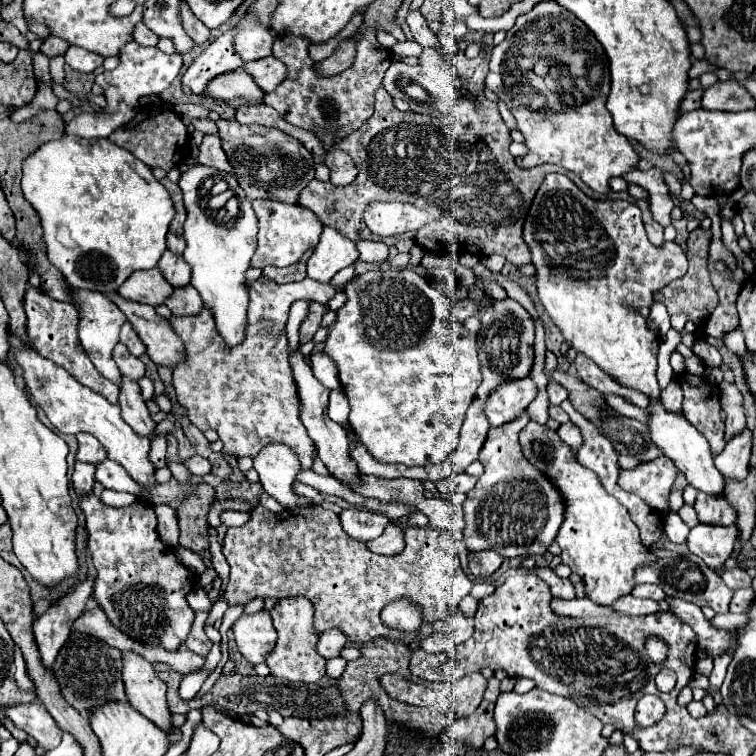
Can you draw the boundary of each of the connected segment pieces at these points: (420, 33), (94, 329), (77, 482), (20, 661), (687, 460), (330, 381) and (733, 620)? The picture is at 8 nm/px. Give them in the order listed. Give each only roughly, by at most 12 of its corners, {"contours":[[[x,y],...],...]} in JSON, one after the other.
{"contours":[[[420,11],[408,13],[414,41],[424,49],[440,47]],[[74,289],[78,339],[94,367],[120,383],[112,349],[126,315],[104,293]],[[76,461],[72,485],[78,495],[92,491],[94,465]],[[16,647],[16,683],[20,689],[30,689],[30,679],[26,675],[26,661],[22,651]],[[650,403],[652,441],[688,485],[724,495],[710,445],[682,415]],[[310,355],[314,377],[328,389],[338,387],[336,365],[322,355]],[[744,613],[716,614],[716,627],[739,630],[748,617]]]}

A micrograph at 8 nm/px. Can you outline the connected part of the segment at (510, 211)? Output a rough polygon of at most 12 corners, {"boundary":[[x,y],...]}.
{"boundary":[[384,87],[338,143],[358,177],[298,195],[350,241],[368,201],[436,203],[430,253],[532,263],[522,169],[496,103],[402,113]]}

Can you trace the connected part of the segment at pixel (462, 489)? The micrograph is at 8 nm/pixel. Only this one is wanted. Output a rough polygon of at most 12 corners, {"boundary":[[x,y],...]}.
{"boundary":[[456,475],[456,491],[468,493],[476,479],[466,475]]}

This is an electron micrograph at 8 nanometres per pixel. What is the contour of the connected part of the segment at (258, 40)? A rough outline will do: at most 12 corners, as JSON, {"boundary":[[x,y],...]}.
{"boundary":[[246,9],[234,45],[242,61],[272,53],[270,27]]}

